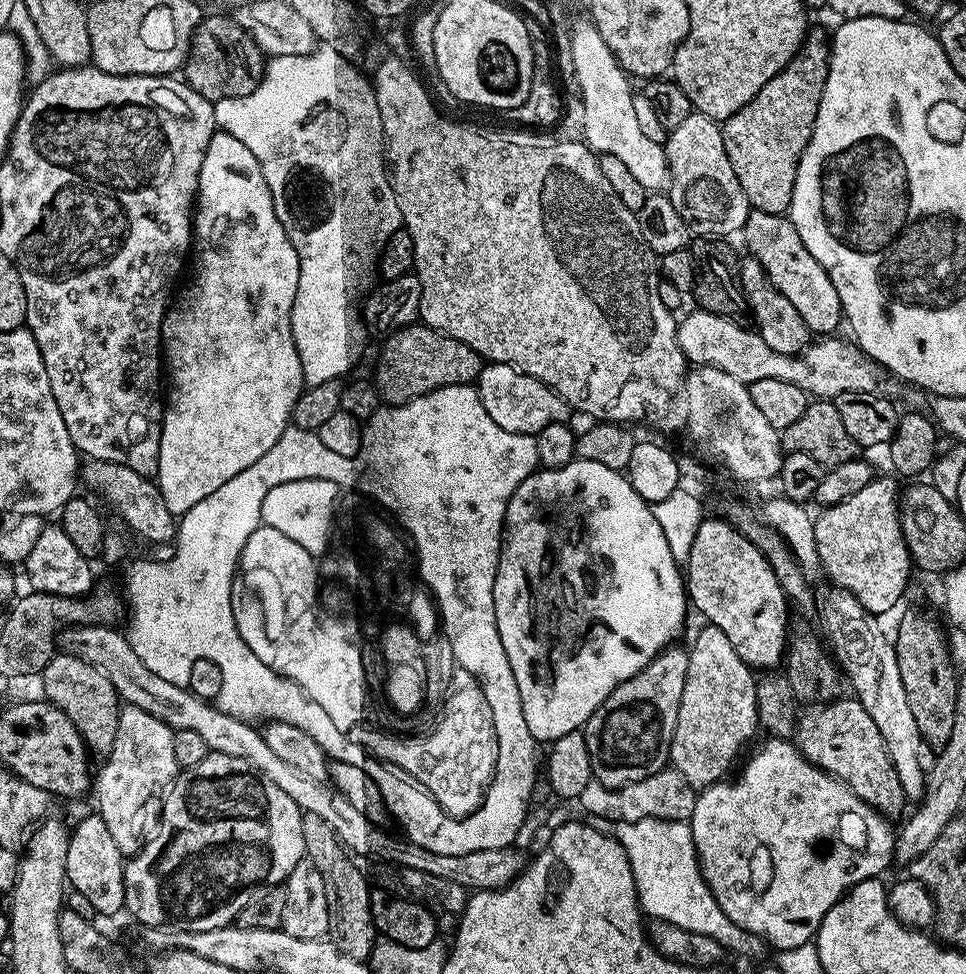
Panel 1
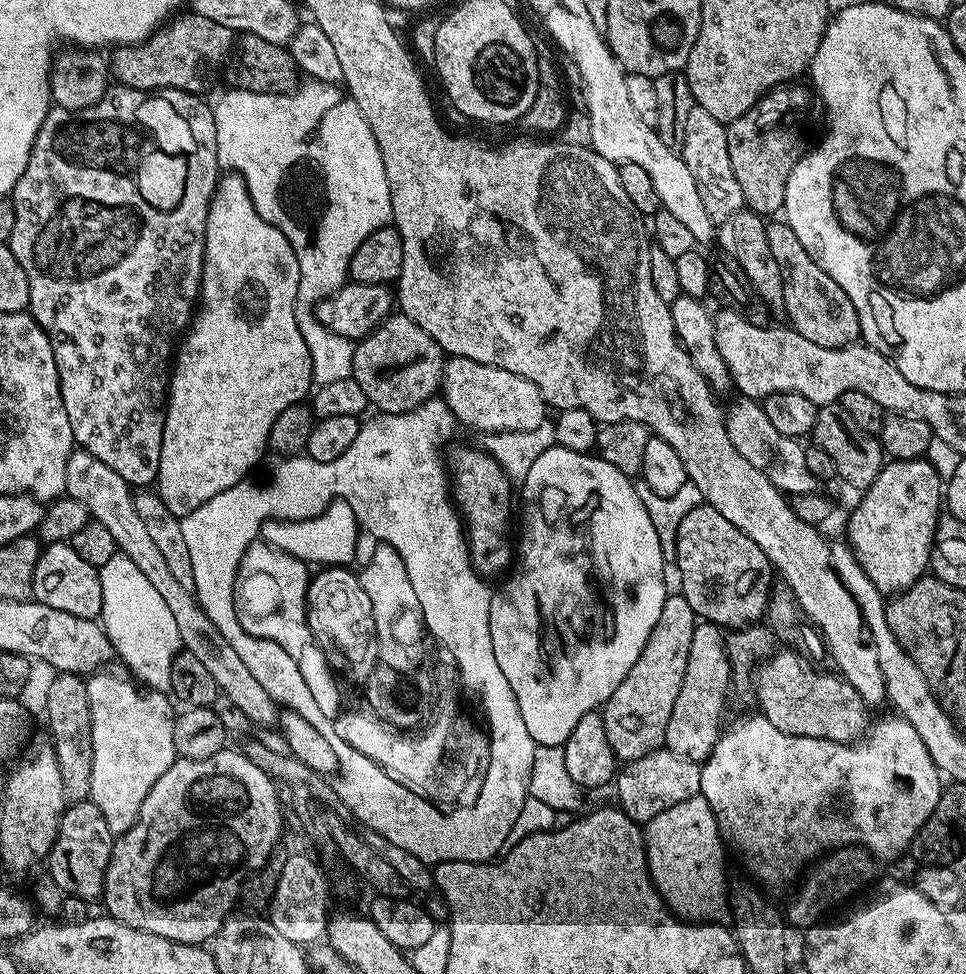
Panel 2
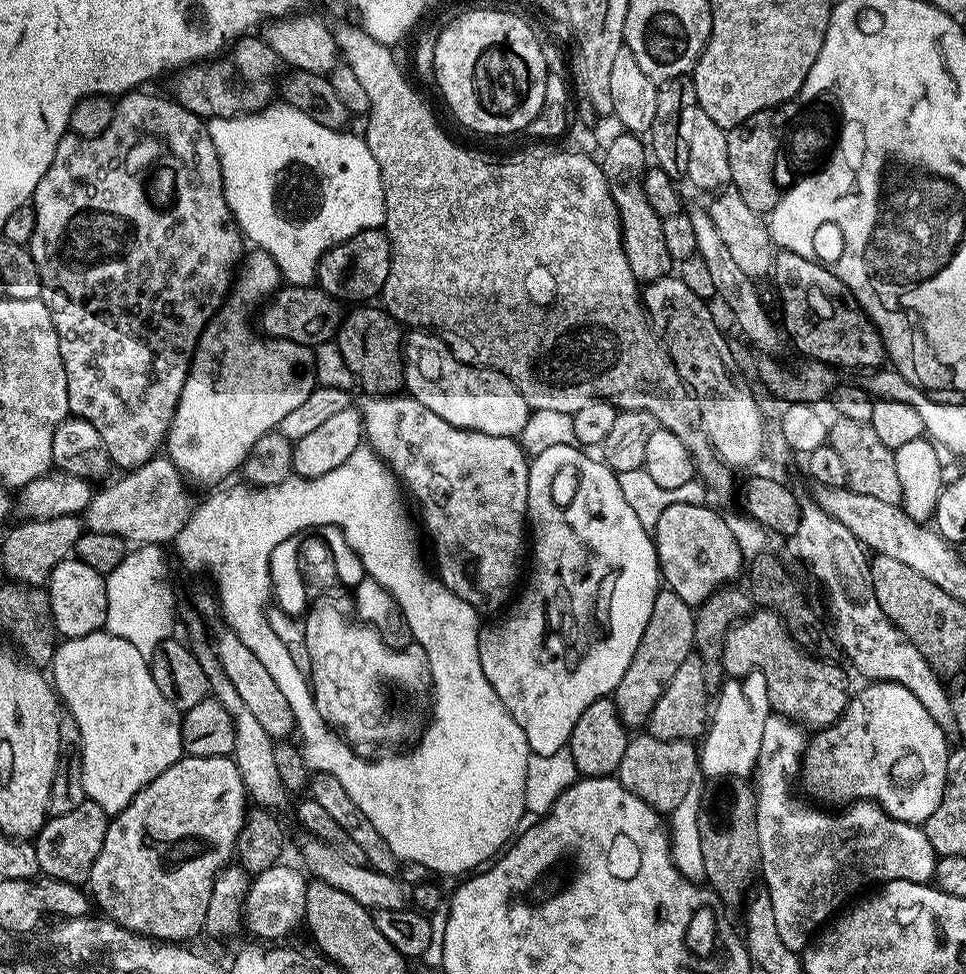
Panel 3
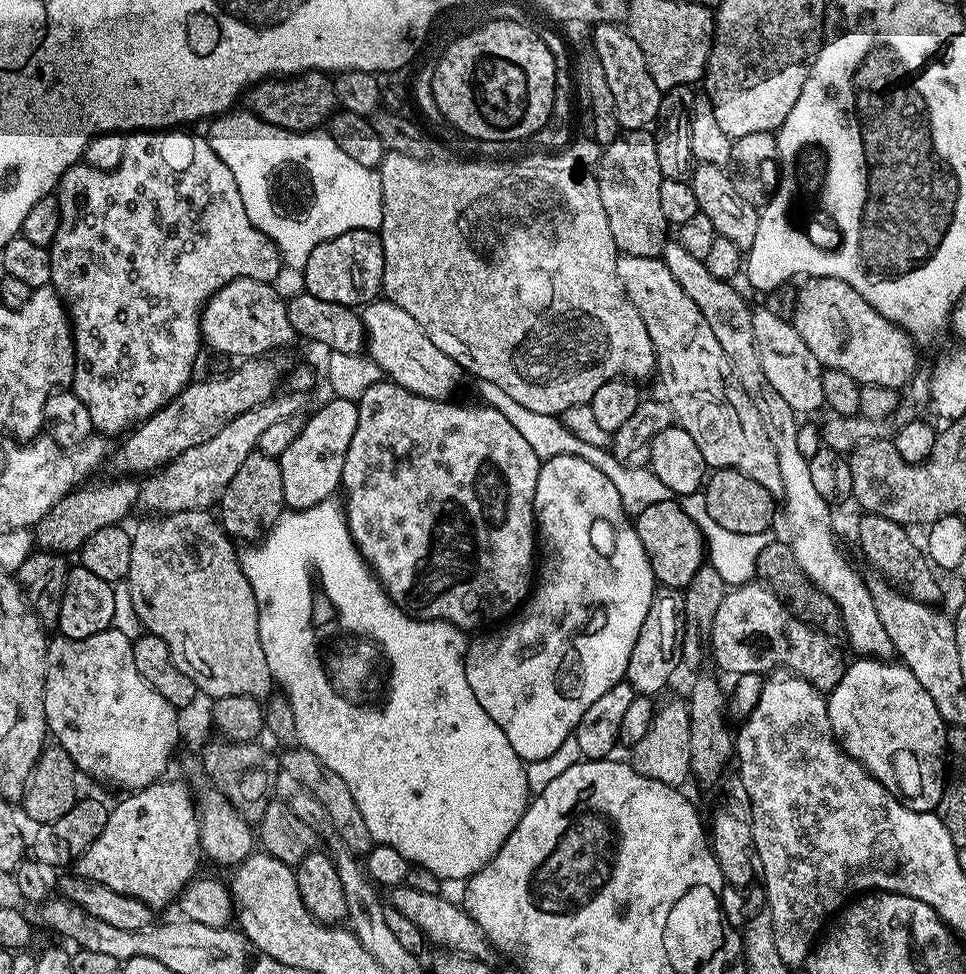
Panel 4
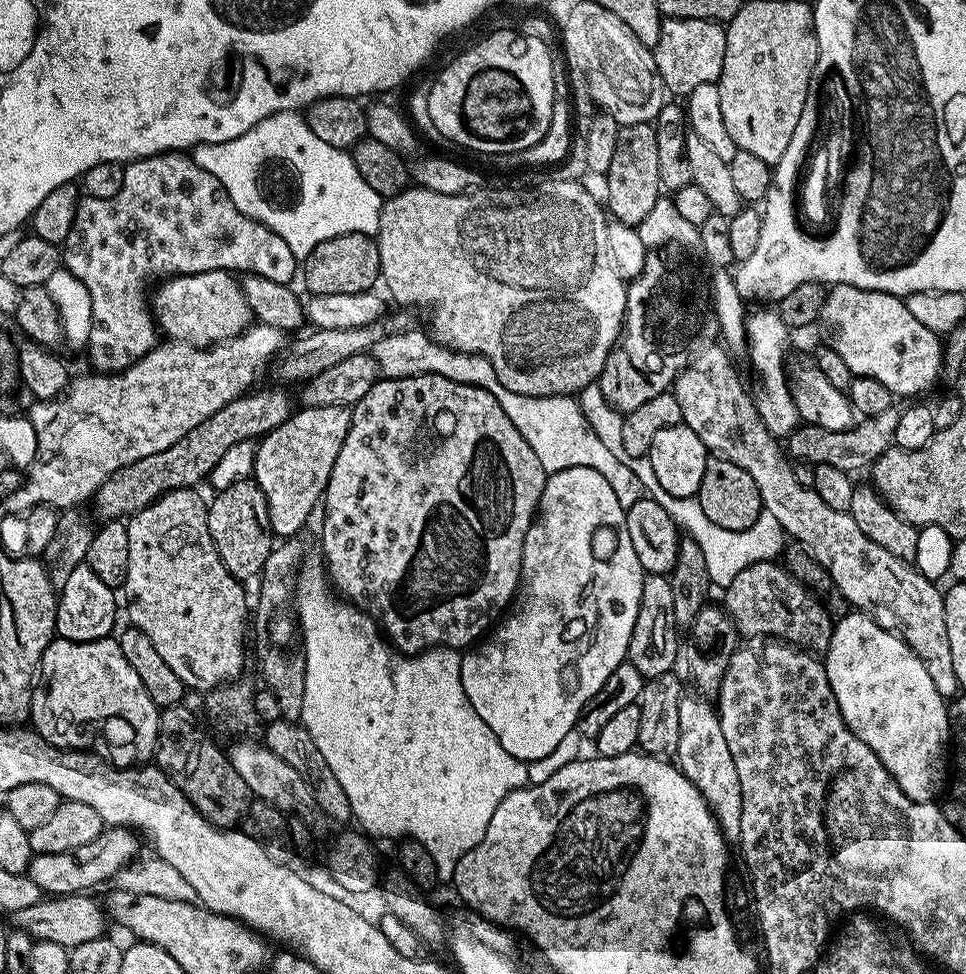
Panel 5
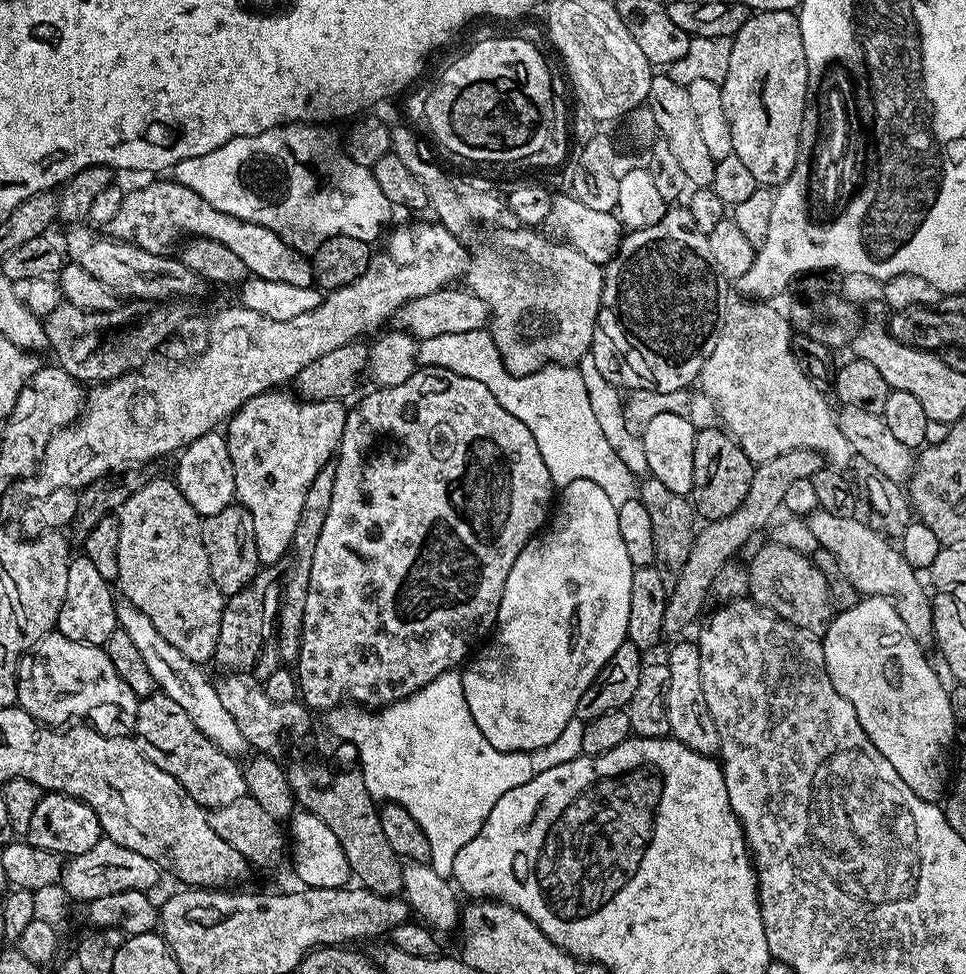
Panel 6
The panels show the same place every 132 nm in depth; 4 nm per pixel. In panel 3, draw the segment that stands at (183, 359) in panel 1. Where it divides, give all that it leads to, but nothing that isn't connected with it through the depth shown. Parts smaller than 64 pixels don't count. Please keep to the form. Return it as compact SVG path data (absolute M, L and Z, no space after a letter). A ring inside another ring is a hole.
M259 250L249 251L223 308L198 338L198 346L192 355L192 365L182 386L166 441L168 459L176 463L180 473L193 485L216 484L226 479L231 472L239 473L243 469L244 459L250 450L254 450L254 442L258 442L262 434L279 429L282 418L286 418L286 414L296 409L305 398L310 398L318 386L313 349L298 342L265 338L258 334L253 321L252 324L248 321L251 316L253 319L257 309L281 284L282 277L274 258Z

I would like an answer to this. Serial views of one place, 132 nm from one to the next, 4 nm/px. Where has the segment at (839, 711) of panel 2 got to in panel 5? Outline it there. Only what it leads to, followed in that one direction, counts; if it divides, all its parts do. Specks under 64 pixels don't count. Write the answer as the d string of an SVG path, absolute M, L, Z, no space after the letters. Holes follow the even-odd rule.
M775 561L752 563L734 577L728 587L723 589L722 594L724 594L723 607L741 637L768 636L764 638L775 638L777 641L787 642L805 650L817 650L816 648L827 650L830 646L834 617L828 613L827 607L813 593L809 592L806 586L802 586L791 576L787 568Z

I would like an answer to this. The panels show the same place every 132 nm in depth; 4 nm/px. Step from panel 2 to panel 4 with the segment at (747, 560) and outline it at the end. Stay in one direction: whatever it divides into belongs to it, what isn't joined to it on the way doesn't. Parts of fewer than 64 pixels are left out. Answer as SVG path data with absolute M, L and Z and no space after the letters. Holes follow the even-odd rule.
M669 498L666 502L657 502L655 506L646 506L646 510L635 517L634 523L642 550L646 550L657 581L665 588L687 588L700 565L705 563L706 543L705 536L686 514L679 499Z

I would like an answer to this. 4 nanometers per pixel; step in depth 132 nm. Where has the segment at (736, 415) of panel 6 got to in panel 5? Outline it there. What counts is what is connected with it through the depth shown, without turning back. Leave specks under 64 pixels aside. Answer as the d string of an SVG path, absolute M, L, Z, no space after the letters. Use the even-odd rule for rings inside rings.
M776 310L770 312L756 312L747 317L748 343L746 353L752 359L752 368L760 379L760 385L754 390L754 403L760 420L765 424L773 436L777 438L787 437L788 433L796 431L801 423L798 410L794 406L790 376L784 372L784 351L788 348L789 328L783 324Z

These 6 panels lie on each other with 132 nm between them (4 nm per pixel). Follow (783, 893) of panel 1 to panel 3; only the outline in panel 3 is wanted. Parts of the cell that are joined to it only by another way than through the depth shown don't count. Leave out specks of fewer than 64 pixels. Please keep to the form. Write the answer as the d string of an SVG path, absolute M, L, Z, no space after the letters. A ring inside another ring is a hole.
M749 670L739 678L725 679L720 693L715 693L714 707L706 731L699 745L700 771L706 777L736 776L751 777L756 770L758 750L762 746L762 726L766 726L766 718L770 715L766 678L755 670ZM893 681L863 686L834 723L807 741L802 757L804 786L828 806L871 800L895 820L923 825L942 802L949 737L905 686Z

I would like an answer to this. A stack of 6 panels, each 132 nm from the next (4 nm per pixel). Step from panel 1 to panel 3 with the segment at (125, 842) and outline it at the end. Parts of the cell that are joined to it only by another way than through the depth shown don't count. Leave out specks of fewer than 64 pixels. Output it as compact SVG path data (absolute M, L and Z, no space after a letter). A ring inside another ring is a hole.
M107 630L91 632L82 638L61 639L52 655L50 680L56 695L80 728L80 761L82 786L87 799L93 800L102 810L115 814L126 810L132 799L158 774L162 774L185 755L180 729L181 713L158 690L152 677L149 657L138 654L126 638L118 638Z

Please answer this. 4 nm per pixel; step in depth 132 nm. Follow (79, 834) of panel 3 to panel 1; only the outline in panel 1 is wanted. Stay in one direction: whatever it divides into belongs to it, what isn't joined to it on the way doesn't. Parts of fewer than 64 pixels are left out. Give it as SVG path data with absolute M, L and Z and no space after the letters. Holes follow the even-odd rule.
M99 814L84 816L71 829L66 850L64 875L71 891L83 894L101 917L116 916L125 911L124 907L124 865L126 857L118 850L106 822Z

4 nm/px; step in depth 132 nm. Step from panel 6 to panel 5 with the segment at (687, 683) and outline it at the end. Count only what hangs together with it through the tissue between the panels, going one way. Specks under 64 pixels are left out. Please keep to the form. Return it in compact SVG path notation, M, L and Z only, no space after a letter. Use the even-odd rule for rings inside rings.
M685 694L678 702L678 750L674 763L683 776L698 786L698 794L706 798L724 839L739 841L742 834L742 785L738 783L738 770L734 767L730 746L726 746L720 716L713 703L699 694Z

